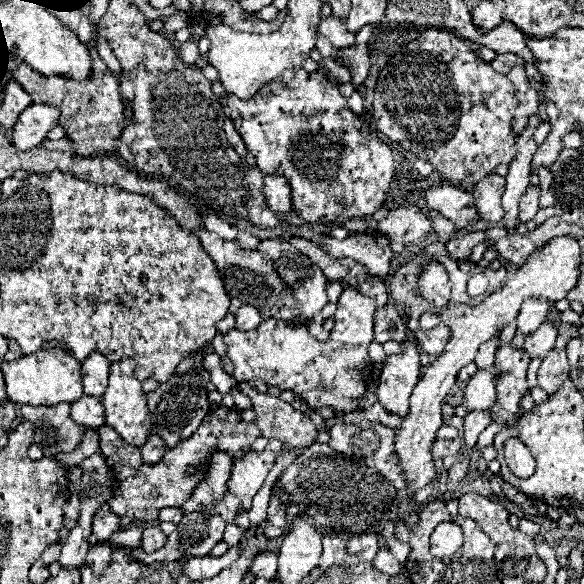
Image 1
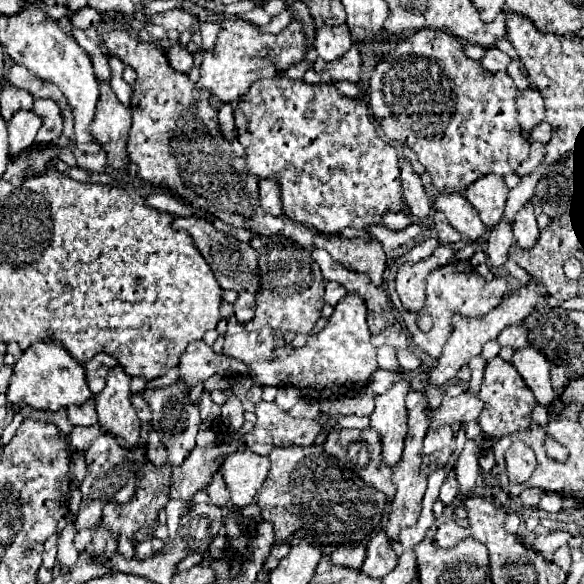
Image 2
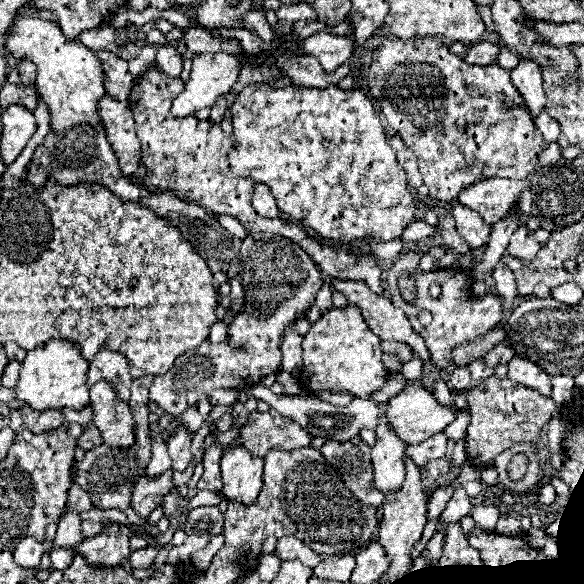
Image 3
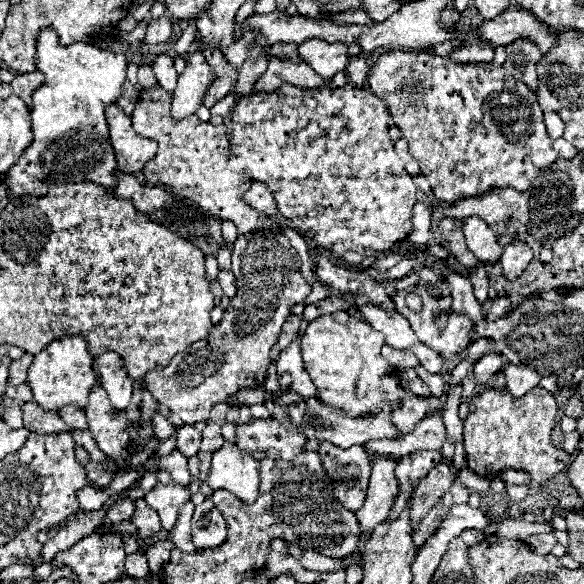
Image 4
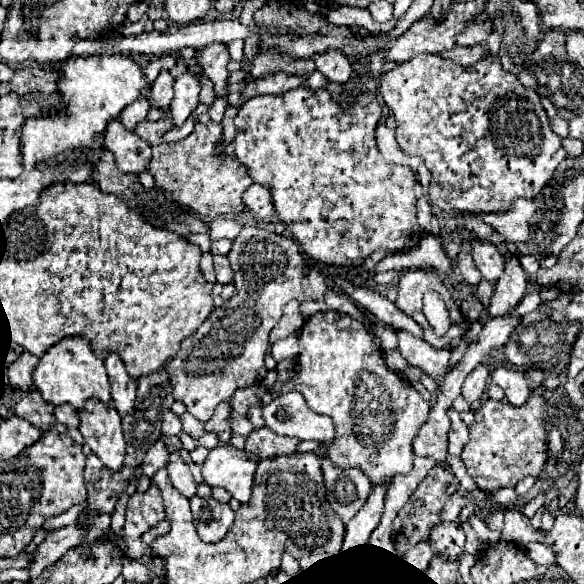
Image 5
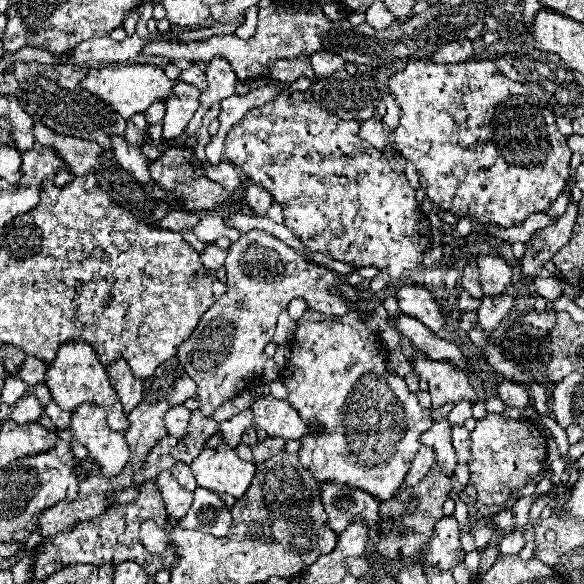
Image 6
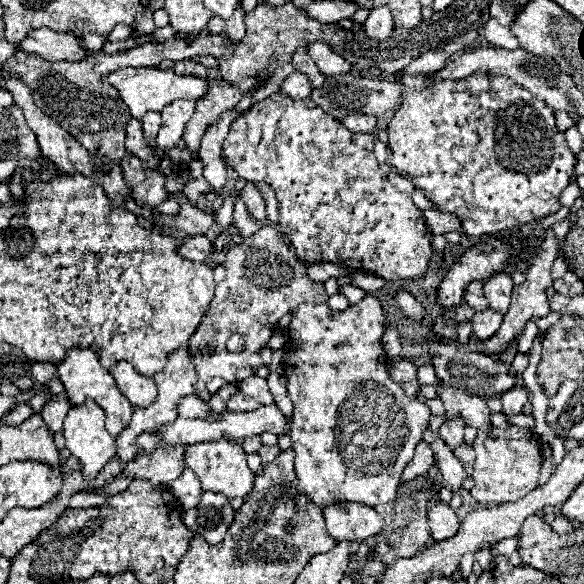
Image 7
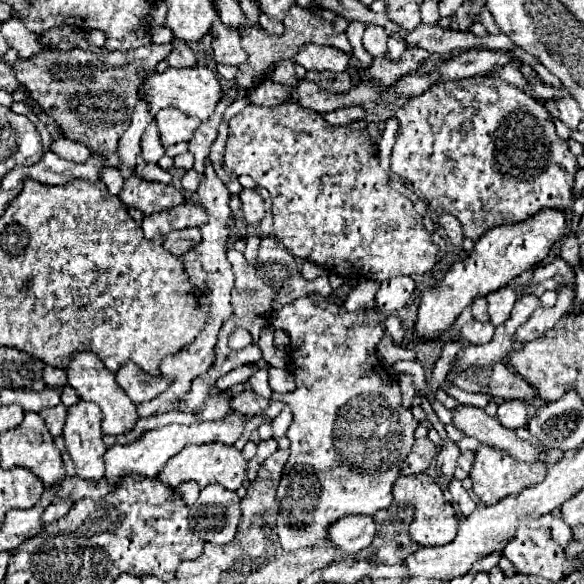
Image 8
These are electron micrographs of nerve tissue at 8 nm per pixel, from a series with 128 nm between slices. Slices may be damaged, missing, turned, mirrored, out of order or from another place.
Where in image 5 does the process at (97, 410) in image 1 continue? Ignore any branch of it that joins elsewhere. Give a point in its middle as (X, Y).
(65, 413)

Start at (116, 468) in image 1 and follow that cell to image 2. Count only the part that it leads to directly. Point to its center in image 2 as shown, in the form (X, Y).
(151, 495)

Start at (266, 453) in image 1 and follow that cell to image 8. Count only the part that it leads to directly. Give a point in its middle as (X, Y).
(211, 464)

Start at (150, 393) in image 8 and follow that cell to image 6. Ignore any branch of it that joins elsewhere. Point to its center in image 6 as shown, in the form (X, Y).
(129, 390)

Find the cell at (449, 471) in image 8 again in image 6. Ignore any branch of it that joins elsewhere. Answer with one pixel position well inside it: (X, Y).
(463, 409)

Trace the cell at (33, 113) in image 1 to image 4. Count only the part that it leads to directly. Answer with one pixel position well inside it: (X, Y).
(9, 120)

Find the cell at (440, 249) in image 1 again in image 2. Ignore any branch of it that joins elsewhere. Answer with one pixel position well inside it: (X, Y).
(457, 289)

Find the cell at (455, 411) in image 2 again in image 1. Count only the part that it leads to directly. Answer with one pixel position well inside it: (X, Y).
(481, 389)

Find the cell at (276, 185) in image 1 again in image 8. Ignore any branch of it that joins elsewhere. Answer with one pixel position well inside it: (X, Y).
(253, 205)

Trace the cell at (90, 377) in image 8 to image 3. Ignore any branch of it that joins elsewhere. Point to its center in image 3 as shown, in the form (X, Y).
(54, 376)

